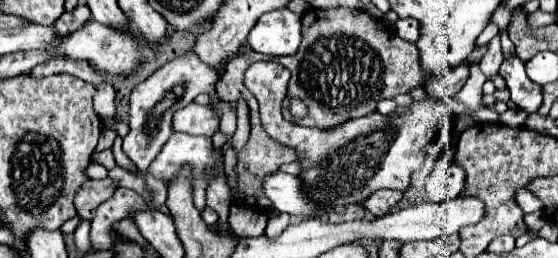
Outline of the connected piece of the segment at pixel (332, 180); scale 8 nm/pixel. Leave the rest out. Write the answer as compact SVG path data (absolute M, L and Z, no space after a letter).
M270 60L268 62L254 62L244 74L244 84L260 102L264 130L280 144L298 150L300 162L304 164L302 178L308 182L310 194L320 202L328 202L332 206L346 206L346 204L362 204L364 198L368 198L372 192L376 192L380 188L406 190L410 184L410 174L424 164L424 160L430 156L430 150L434 152L434 148L436 148L436 152L440 152L444 146L448 146L448 134L454 126L454 114L448 106L444 106L444 102L454 100L456 92L468 80L468 74L470 74L470 64L462 62L462 66L456 66L454 72L450 72L448 76L442 78L442 82L440 82L440 78L430 78L426 82L424 90L430 94L430 98L436 96L438 102L434 102L434 100L414 102L412 106L400 108L396 114L390 114L390 116L382 116L380 112L374 112L374 114L350 120L350 122L346 122L338 128L332 128L332 130L302 127L283 119L282 102L287 94L291 73L280 63L270 62Z

